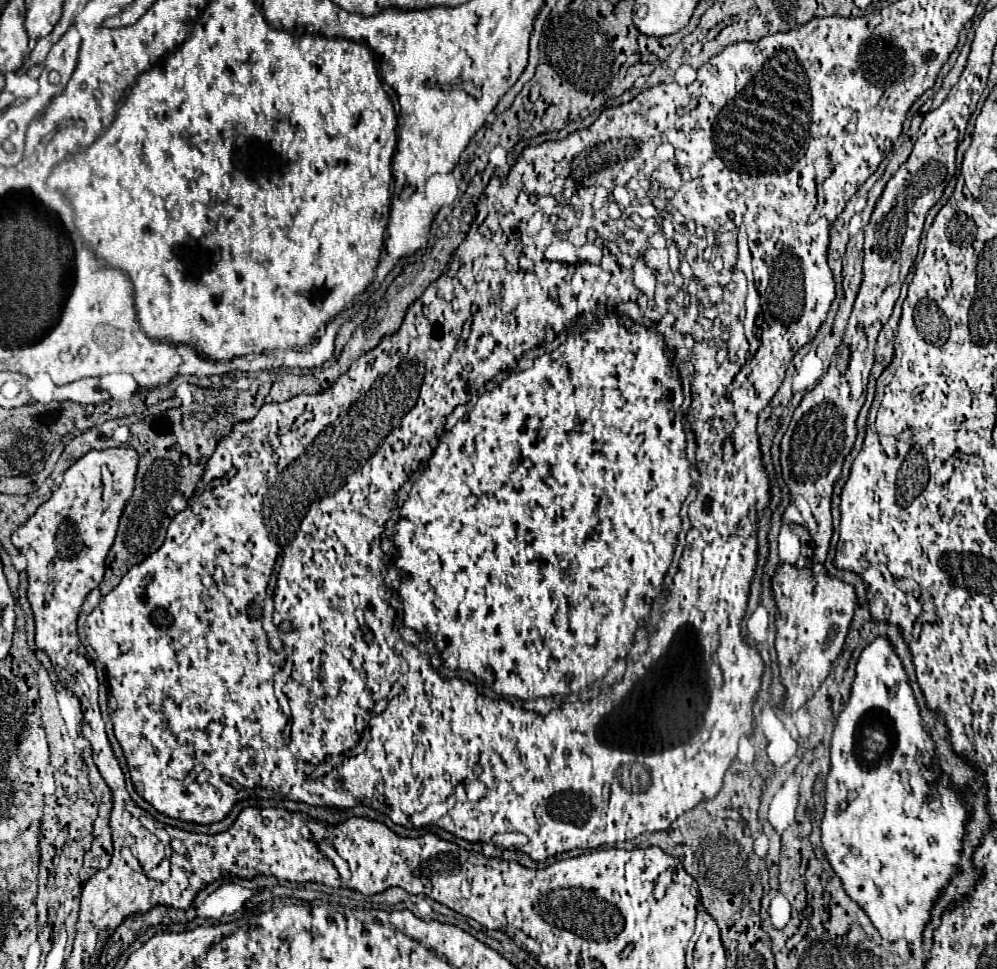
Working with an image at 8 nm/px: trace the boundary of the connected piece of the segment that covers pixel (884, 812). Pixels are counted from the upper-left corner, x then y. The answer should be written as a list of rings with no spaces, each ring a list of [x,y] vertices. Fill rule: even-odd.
[[[878,636],[864,648],[856,666],[850,700],[836,718],[830,752],[832,768],[826,780],[826,812],[822,818],[822,846],[826,856],[840,876],[846,894],[864,908],[886,942],[904,940],[918,944],[940,890],[950,884],[958,870],[956,862],[962,852],[968,806],[956,790],[946,786],[948,778],[932,768],[932,738],[922,726],[908,676],[888,638]],[[930,790],[936,790],[940,798],[936,808],[928,802]]]

